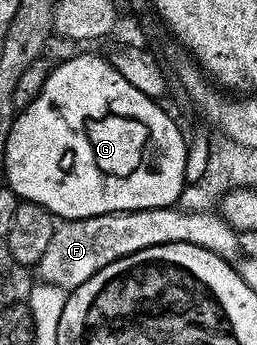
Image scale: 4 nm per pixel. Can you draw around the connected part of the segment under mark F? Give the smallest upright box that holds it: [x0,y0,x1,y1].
[36,207,239,291]

